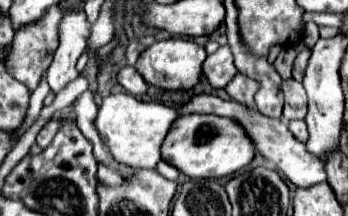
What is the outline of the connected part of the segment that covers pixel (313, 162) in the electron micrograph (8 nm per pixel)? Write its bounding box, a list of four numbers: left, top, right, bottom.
[178,93,326,187]

